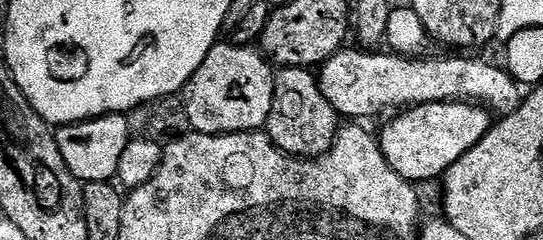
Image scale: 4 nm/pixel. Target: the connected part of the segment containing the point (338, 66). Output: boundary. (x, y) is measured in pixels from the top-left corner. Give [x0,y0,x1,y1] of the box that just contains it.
[319,47,523,119]

